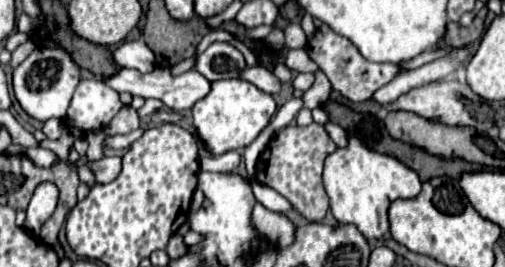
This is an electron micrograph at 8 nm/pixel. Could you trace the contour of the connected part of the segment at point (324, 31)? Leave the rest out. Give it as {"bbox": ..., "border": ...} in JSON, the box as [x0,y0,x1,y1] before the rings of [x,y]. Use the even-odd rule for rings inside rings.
{"bbox":[306,24,452,102],"border":[[[322,24],[322,26],[316,30],[314,38],[306,44],[308,56],[310,56],[310,58],[318,64],[318,68],[328,76],[332,88],[338,90],[344,98],[348,98],[348,100],[352,100],[352,102],[370,100],[372,94],[374,94],[380,86],[388,84],[388,82],[400,72],[400,68],[406,68],[406,70],[420,68],[422,64],[428,64],[428,62],[432,62],[432,60],[436,60],[436,58],[446,56],[450,50],[452,50],[450,46],[440,46],[440,48],[436,48],[436,50],[426,50],[424,54],[420,54],[420,56],[416,56],[414,60],[404,62],[404,64],[400,64],[400,66],[396,66],[396,64],[368,62],[366,58],[362,58],[362,54],[358,52],[358,48],[356,48],[348,38],[336,34],[336,32],[334,32],[330,26],[326,26],[326,24]]]}

